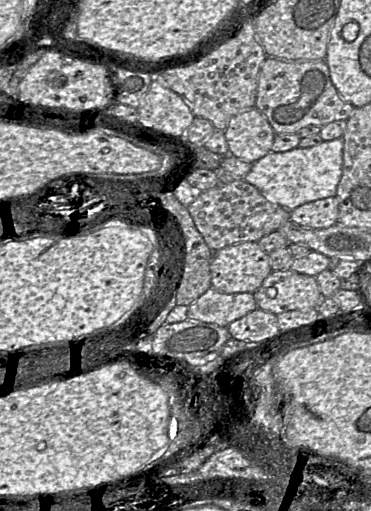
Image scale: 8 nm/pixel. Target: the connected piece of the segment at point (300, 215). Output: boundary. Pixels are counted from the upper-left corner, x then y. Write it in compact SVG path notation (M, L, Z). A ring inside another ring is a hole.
M336 196L305 203L290 212L290 221L302 227L325 229L338 221Z

